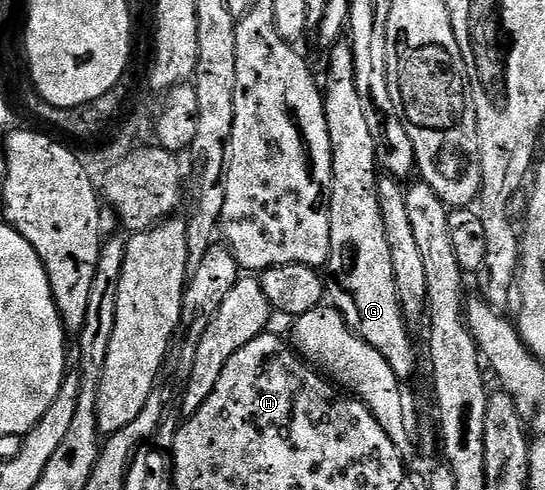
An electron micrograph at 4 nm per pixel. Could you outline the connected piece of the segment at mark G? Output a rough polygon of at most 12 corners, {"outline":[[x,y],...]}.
{"outline":[[350,46],[322,84],[333,153],[329,299],[415,371]]}

